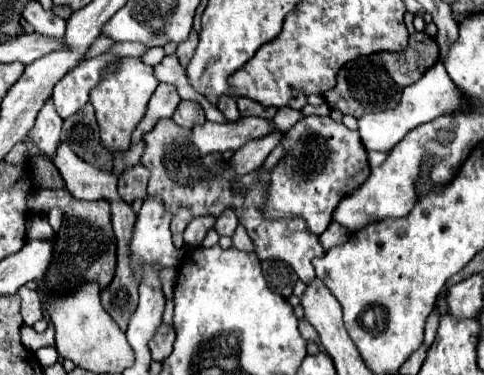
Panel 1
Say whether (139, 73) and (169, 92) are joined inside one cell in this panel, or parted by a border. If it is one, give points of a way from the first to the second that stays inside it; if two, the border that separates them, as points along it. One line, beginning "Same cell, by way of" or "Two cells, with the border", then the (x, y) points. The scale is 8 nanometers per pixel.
Two cells, with the border (132, 145), (133, 132), (144, 118), (149, 100), (153, 97), (160, 83)

